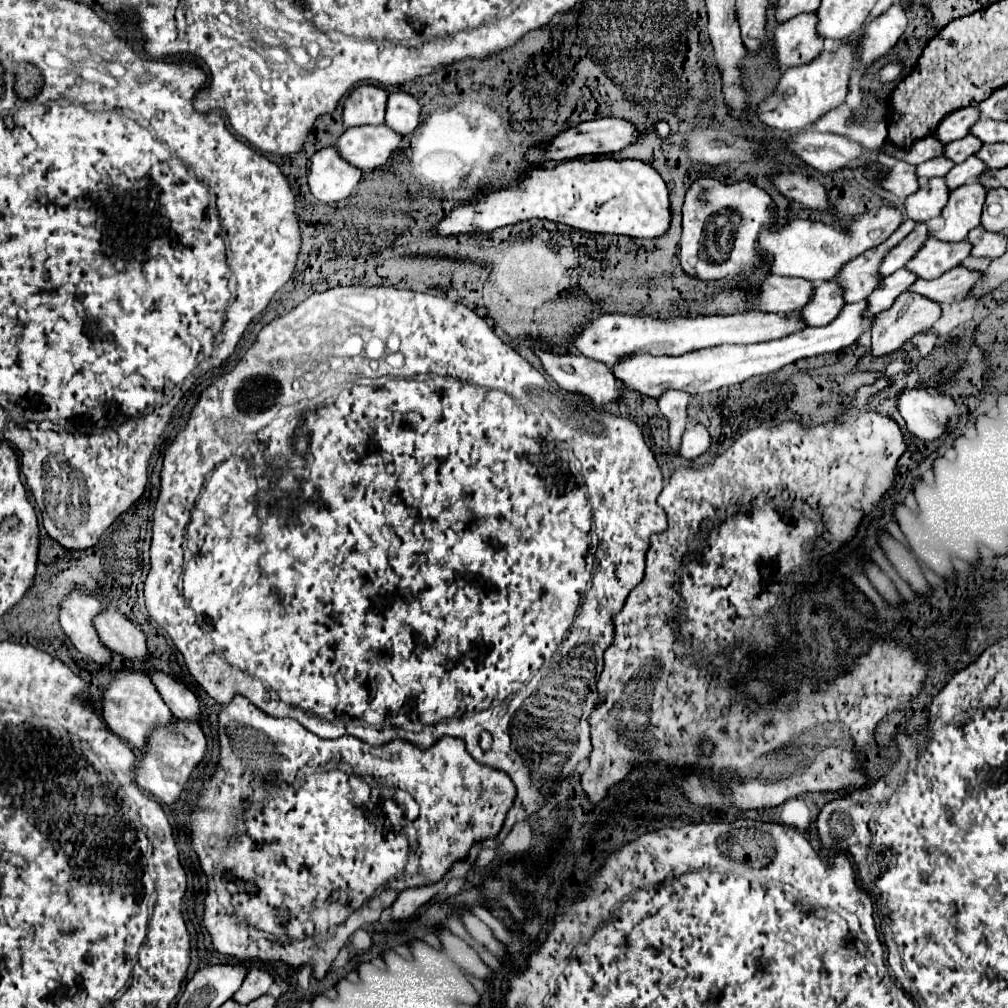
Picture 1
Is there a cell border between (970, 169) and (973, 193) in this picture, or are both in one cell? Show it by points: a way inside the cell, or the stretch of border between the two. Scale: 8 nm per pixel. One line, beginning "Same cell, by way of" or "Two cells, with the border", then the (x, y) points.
Two cells, with the border (950, 191), (956, 190), (957, 188), (964, 186), (965, 184), (971, 183), (972, 181), (978, 181)

